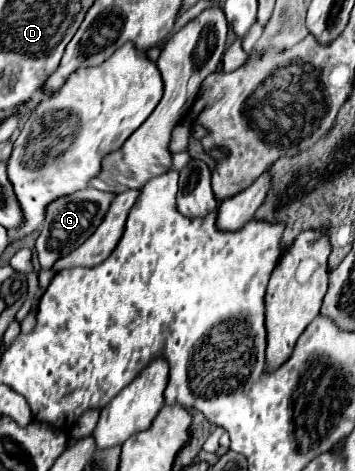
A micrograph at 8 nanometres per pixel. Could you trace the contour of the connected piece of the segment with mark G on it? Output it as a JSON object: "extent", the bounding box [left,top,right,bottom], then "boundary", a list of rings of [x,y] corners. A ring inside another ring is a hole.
{"extent":[36,189,114,271],"boundary":[[[84,189],[66,197],[60,197],[58,201],[52,201],[46,209],[46,219],[42,225],[42,231],[36,239],[36,251],[38,251],[38,261],[42,271],[50,269],[56,259],[62,255],[68,255],[74,251],[78,245],[82,245],[94,229],[100,225],[102,217],[106,215],[106,209],[110,209],[110,201],[114,199],[112,193],[96,191],[96,189]]]}

